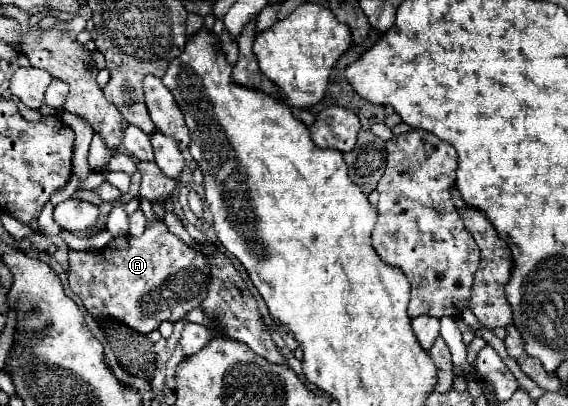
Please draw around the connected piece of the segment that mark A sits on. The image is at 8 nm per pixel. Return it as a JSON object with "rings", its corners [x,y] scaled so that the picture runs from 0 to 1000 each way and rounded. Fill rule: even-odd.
{"rings":[[[259,544],[255,574],[248,584],[202,584],[192,594],[185,613],[160,628],[150,618],[121,613],[121,707],[125,717],[146,741],[157,776],[171,791],[202,791],[231,815],[248,825],[262,825],[266,815],[280,810],[287,791],[315,791],[336,761],[350,756],[357,736],[357,717],[364,717],[364,643],[361,633],[326,603],[312,579],[305,579],[287,544]]]}

